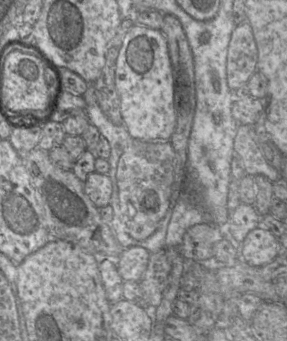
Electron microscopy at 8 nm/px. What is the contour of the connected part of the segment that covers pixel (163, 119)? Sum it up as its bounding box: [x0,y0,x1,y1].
[115,25,176,141]

